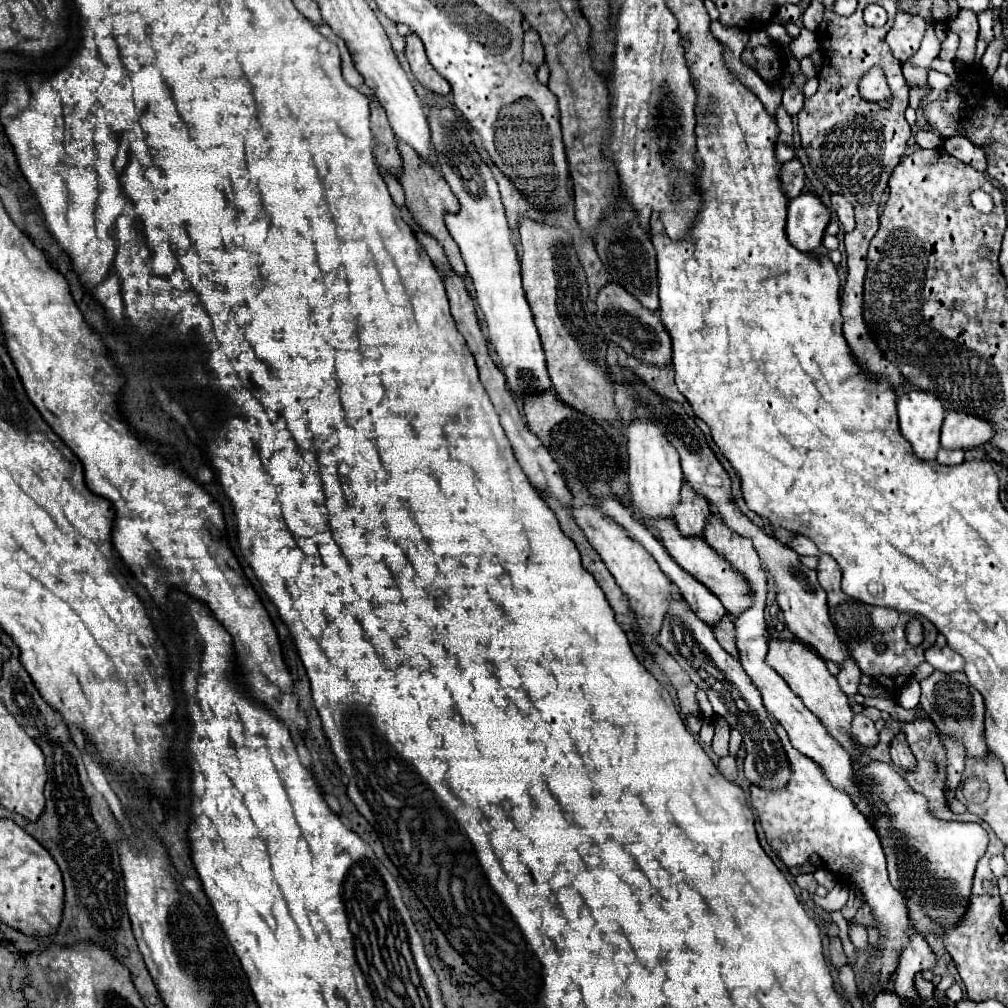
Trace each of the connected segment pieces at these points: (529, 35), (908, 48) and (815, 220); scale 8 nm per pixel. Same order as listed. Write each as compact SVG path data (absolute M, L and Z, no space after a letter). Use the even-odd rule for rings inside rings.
M527 30L527 32L525 32L523 56L525 56L531 64L535 64L535 66L543 64L543 60L545 60L545 56L543 56L543 46L541 46L541 38L539 38L539 34L537 34L535 30Z
M899 6L895 24L893 24L891 32L885 36L885 40L891 46L895 58L905 62L919 50L925 30L926 22L922 17L907 13L903 6Z
M811 192L793 198L787 208L787 238L797 250L813 252L821 246L831 210Z

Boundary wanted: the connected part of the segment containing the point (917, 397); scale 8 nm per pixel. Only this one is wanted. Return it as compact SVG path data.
M913 390L897 400L901 434L911 442L913 452L921 460L933 460L939 450L939 434L945 408L935 394Z

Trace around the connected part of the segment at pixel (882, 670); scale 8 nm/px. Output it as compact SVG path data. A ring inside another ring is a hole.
M797 534L793 540L785 542L789 548L797 550L797 554L801 556L817 556L819 558L819 564L817 564L817 576L819 576L819 584L823 586L823 590L829 594L827 596L827 606L829 606L829 616L837 628L837 634L845 640L853 660L861 666L861 672L863 674L869 674L869 676L875 676L879 680L881 686L885 688L901 688L909 682L911 678L911 670L915 666L919 666L925 658L923 658L923 652L925 652L925 642L935 642L935 636L937 636L937 628L925 620L923 622L923 630L925 630L925 640L921 644L921 648L913 648L907 644L905 640L905 624L909 622L909 614L905 612L899 612L899 610L889 610L889 608L875 608L875 606L867 606L855 598L849 598L847 594L843 594L841 590L841 568L839 564L829 556L829 554L823 554L815 544L813 540ZM877 644L887 644L887 652L883 654L877 654L875 652L875 646Z

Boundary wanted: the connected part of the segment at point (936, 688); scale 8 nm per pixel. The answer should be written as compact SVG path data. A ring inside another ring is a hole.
M933 670L931 676L919 682L921 684L921 708L931 716L933 724L943 732L949 734L965 744L967 756L973 758L985 758L987 746L985 746L985 734L983 734L983 696L969 684L967 676L963 672L945 674L941 670Z

